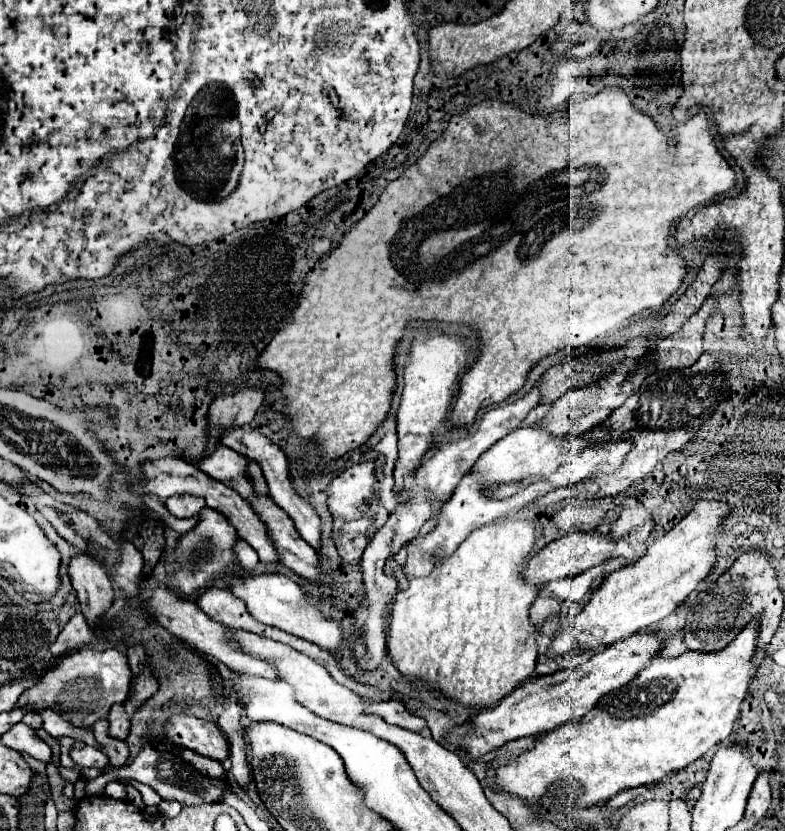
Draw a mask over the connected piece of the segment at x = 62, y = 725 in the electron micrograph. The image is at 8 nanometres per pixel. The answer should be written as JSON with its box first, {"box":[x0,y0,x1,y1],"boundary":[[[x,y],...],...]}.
{"box":[33,708,97,744],"boundary":[[[33,708],[33,712],[37,712],[37,714],[43,716],[43,728],[51,736],[55,736],[55,738],[59,738],[59,736],[71,736],[75,740],[83,740],[85,744],[97,744],[91,730],[87,730],[87,732],[79,730],[69,720],[63,720],[57,710],[51,710],[51,708]]]}

